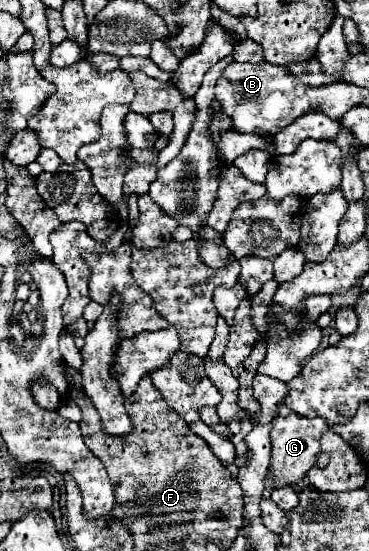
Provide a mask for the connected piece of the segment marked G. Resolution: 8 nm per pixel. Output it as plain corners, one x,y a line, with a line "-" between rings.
285,403
279,405
279,415
271,423
271,467
275,471
275,487
283,487
283,483
297,483
317,461
317,455
321,453
319,439
329,429
327,421
323,417
303,417
291,411

